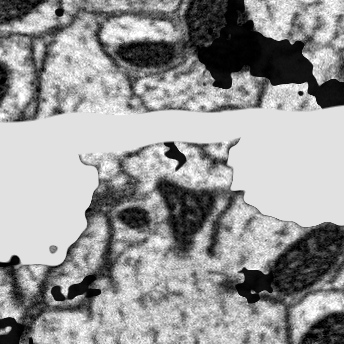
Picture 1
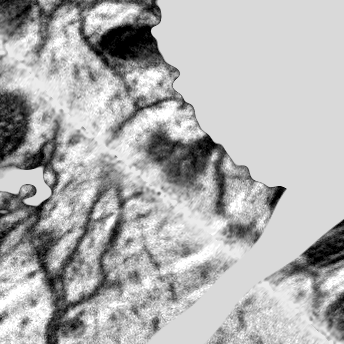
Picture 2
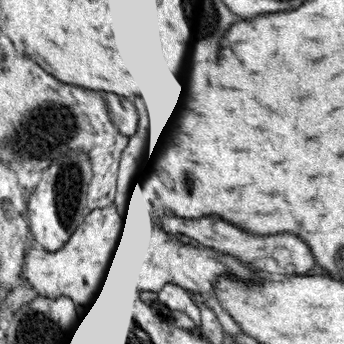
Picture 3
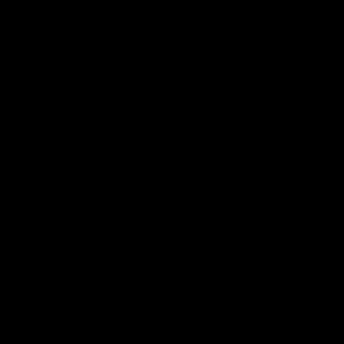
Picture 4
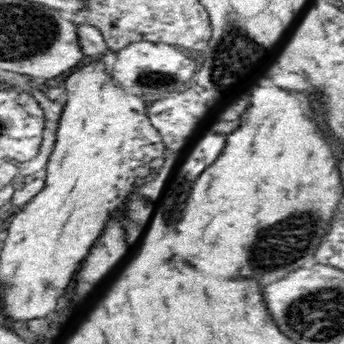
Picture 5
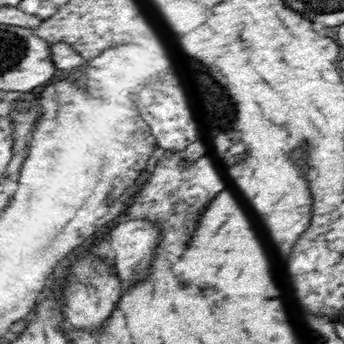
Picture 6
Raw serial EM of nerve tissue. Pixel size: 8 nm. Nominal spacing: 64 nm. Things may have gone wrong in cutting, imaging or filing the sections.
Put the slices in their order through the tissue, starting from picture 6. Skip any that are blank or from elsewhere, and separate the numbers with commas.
6, 5, 1, 2, 3

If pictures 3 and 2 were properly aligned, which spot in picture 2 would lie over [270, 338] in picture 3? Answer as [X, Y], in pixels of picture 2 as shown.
[0, 266]

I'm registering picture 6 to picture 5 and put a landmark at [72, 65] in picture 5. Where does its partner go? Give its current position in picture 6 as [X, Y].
[42, 79]

